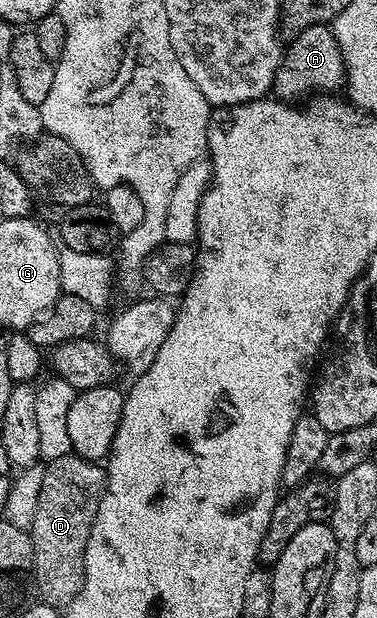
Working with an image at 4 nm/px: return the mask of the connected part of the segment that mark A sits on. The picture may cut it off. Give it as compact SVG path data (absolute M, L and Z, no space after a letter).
M319 23L295 32L292 44L283 48L280 64L272 82L271 94L282 103L299 104L317 93L336 93L345 86L342 49L334 37L331 26Z

